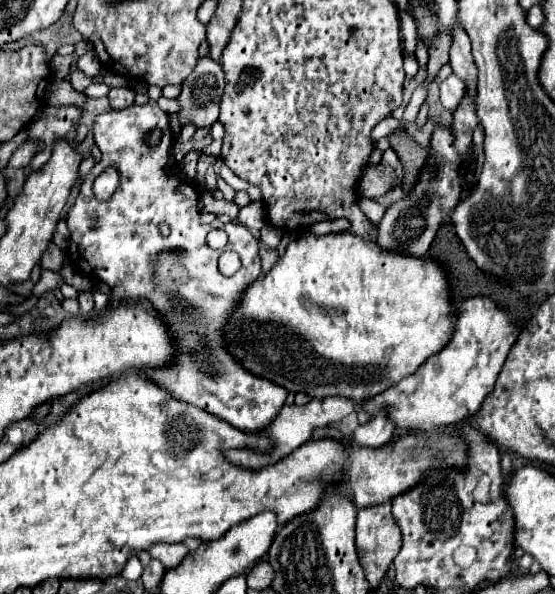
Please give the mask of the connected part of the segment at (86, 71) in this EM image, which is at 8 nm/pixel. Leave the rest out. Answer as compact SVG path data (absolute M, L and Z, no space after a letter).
M87 51L83 57L79 57L79 61L77 61L75 65L77 65L77 69L79 69L83 75L87 75L87 77L93 77L93 75L99 73L99 69L101 69L101 63L97 61L97 55L95 55L93 51Z

